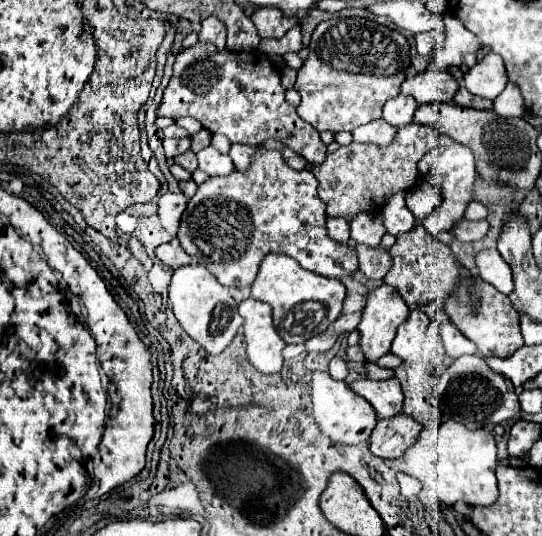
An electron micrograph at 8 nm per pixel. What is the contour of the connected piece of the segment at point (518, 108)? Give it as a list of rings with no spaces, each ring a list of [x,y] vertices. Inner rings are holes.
[[[507,83],[507,87],[493,101],[493,111],[501,117],[523,117],[525,105],[519,87]]]

